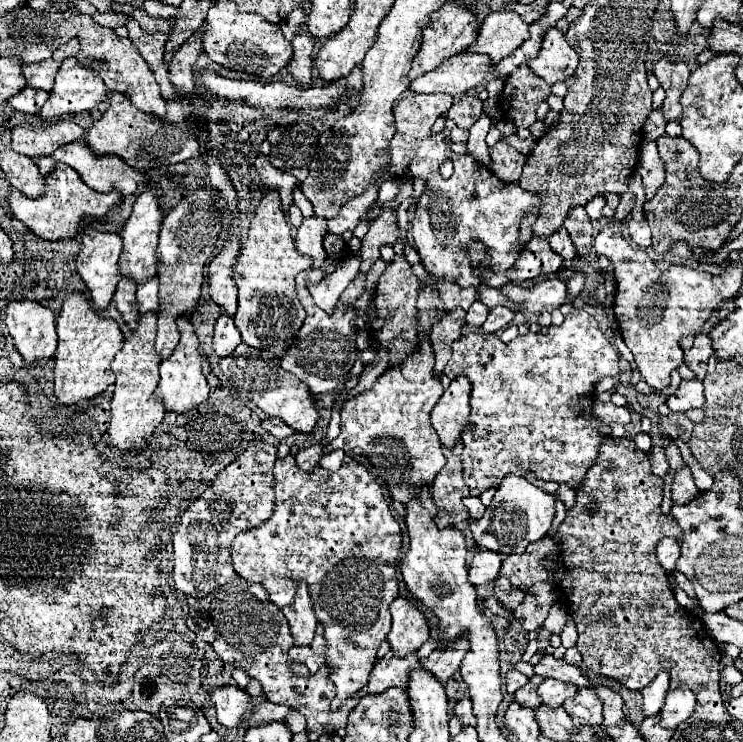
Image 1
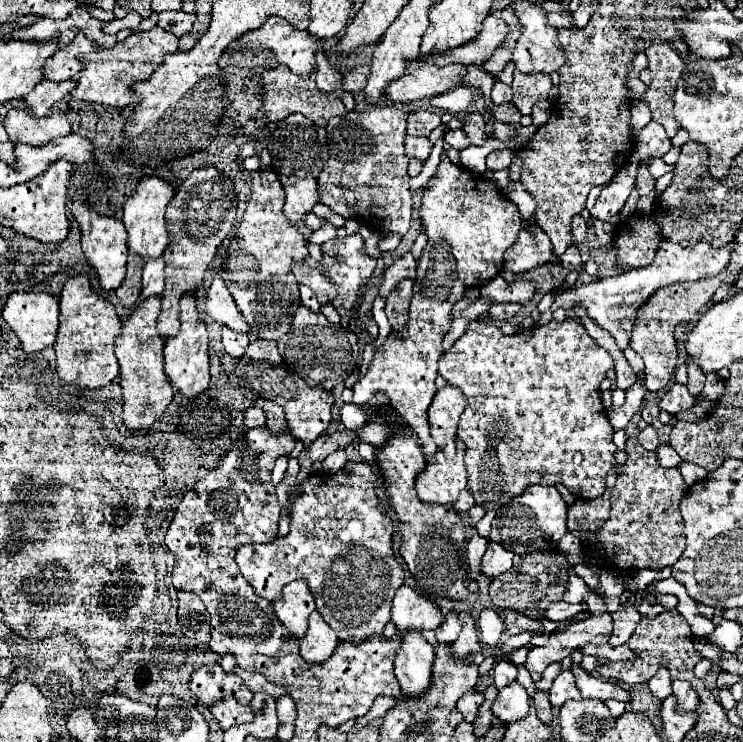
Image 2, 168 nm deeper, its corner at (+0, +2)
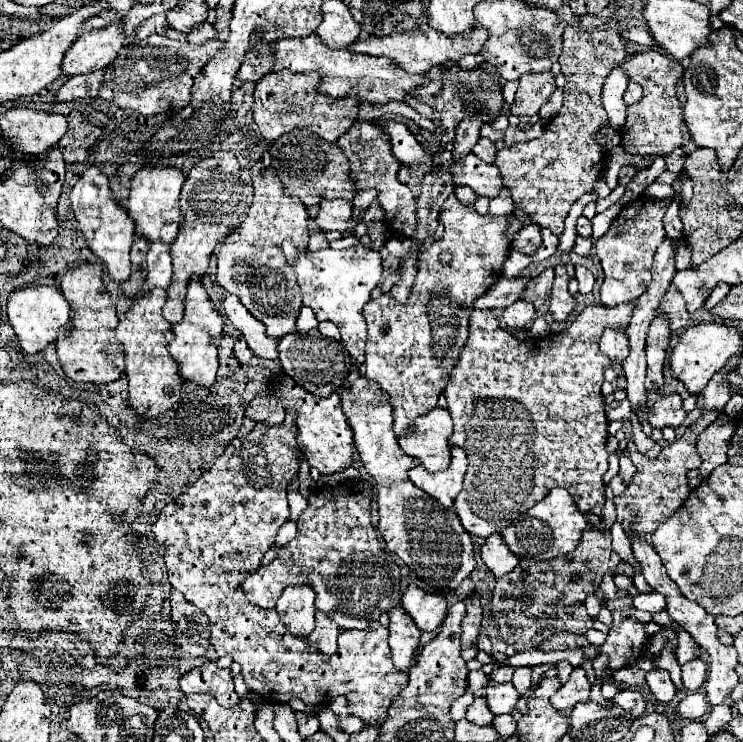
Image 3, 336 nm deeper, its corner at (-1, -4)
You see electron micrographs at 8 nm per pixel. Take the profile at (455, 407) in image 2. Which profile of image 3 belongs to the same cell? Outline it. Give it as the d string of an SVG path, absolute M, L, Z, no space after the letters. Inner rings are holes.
M434 407L426 415L414 419L414 435L400 435L398 445L428 471L444 471L450 465L450 431L450 413L442 407Z

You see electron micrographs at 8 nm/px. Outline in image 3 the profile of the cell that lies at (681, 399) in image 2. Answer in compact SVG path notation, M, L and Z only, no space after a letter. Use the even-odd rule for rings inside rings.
M678 393L660 397L654 405L646 409L646 419L654 429L678 427L686 419L686 411L682 409L682 397Z

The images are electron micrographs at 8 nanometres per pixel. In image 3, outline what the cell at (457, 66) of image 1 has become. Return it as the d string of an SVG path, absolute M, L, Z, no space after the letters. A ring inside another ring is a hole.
M316 33L304 39L280 39L274 43L276 49L276 65L274 71L278 69L290 69L294 73L306 73L306 71L322 71L322 83L320 91L328 96L337 99L346 95L350 87L358 89L360 101L366 103L388 103L388 101L402 101L404 95L428 79L422 75L410 75L402 71L396 63L390 63L386 57L370 57L370 55L356 55L346 49L330 49L326 47Z

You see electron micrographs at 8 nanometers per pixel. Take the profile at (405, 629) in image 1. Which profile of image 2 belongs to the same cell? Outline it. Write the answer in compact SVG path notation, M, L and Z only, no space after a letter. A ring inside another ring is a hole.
M403 585L393 597L391 621L395 623L399 633L427 631L441 625L441 611L433 601Z

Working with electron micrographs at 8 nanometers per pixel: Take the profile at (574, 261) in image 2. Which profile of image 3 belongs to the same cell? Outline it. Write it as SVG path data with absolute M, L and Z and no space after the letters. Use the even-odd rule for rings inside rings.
M576 265L576 279L578 279L578 283L580 283L578 293L586 295L586 293L592 291L592 287L594 287L594 275L592 275L590 269L586 269L586 267L582 267L582 265Z

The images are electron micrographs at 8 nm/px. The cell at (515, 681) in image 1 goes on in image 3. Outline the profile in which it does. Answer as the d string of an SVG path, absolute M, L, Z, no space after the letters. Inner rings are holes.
M496 667L490 673L490 679L498 681L498 683L506 683L506 681L512 681L512 673L514 673L514 667Z

